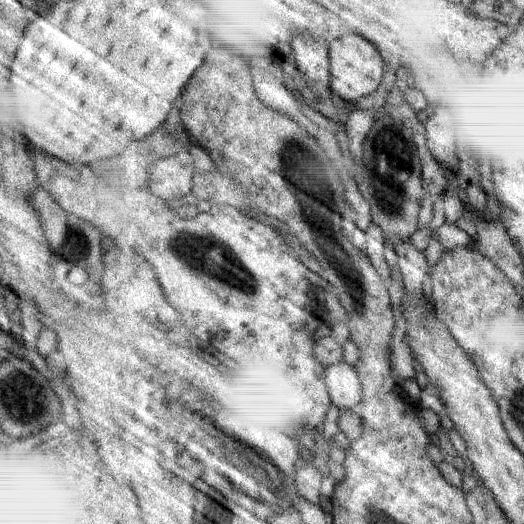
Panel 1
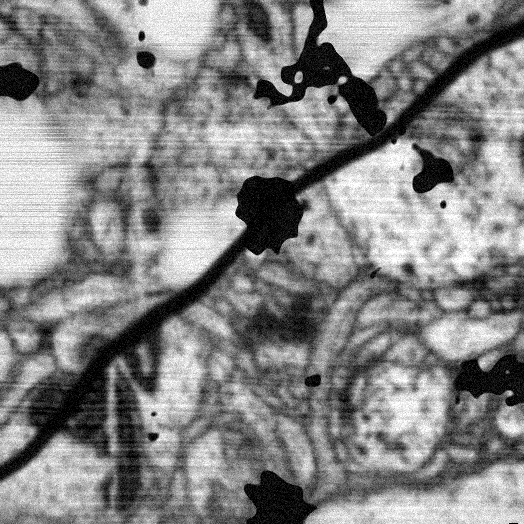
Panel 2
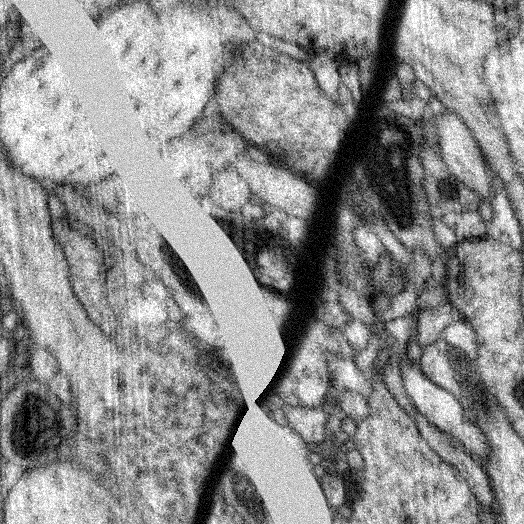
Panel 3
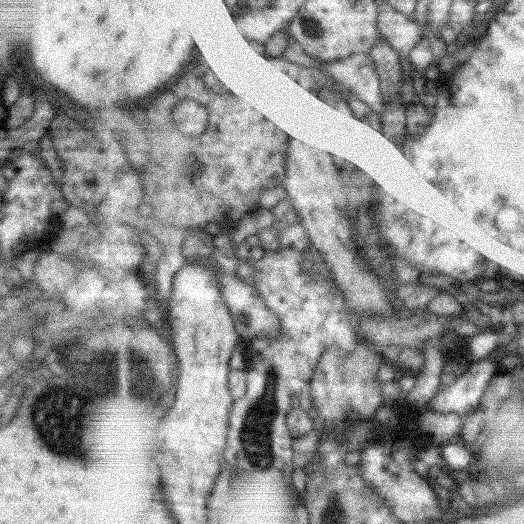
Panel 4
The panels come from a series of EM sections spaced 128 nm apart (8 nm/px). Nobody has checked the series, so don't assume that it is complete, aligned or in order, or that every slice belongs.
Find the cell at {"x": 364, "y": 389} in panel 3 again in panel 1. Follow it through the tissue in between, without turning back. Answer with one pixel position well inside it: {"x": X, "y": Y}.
{"x": 345, "y": 387}

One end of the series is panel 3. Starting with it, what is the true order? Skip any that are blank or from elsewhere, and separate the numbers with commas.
3, 1, 4, 2

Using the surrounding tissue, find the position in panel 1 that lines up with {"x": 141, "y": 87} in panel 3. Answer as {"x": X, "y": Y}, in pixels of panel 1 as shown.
{"x": 104, "y": 92}

